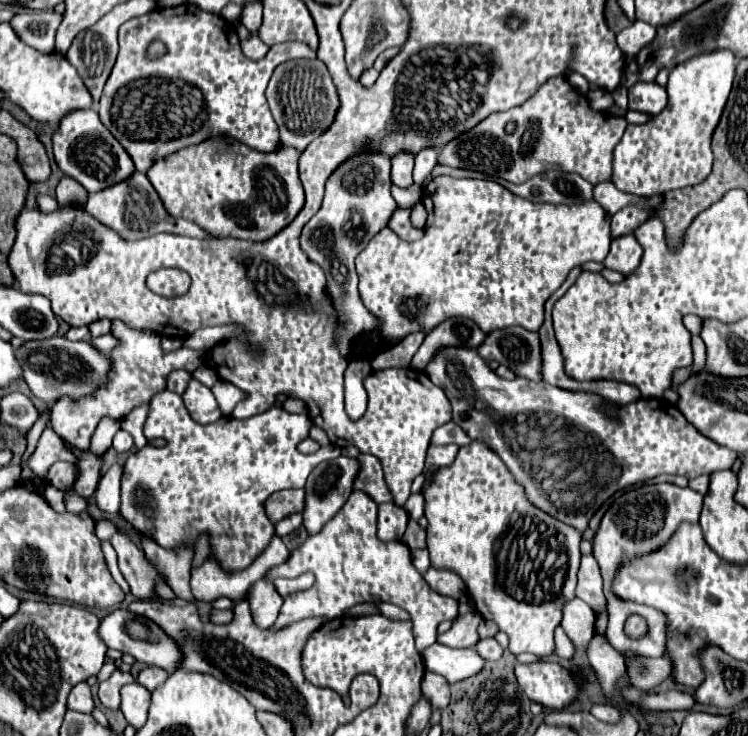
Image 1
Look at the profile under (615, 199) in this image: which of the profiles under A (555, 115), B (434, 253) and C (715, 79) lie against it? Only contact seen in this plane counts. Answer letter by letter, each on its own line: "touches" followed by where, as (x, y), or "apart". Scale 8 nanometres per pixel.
A: touches (601, 182)
B: touches (601, 206)
C: touches (633, 194)

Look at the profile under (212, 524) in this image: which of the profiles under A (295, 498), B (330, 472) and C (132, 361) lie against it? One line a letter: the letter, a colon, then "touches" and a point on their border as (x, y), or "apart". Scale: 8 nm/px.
A: touches (283, 489)
B: touches (317, 465)
C: touches (155, 394)

